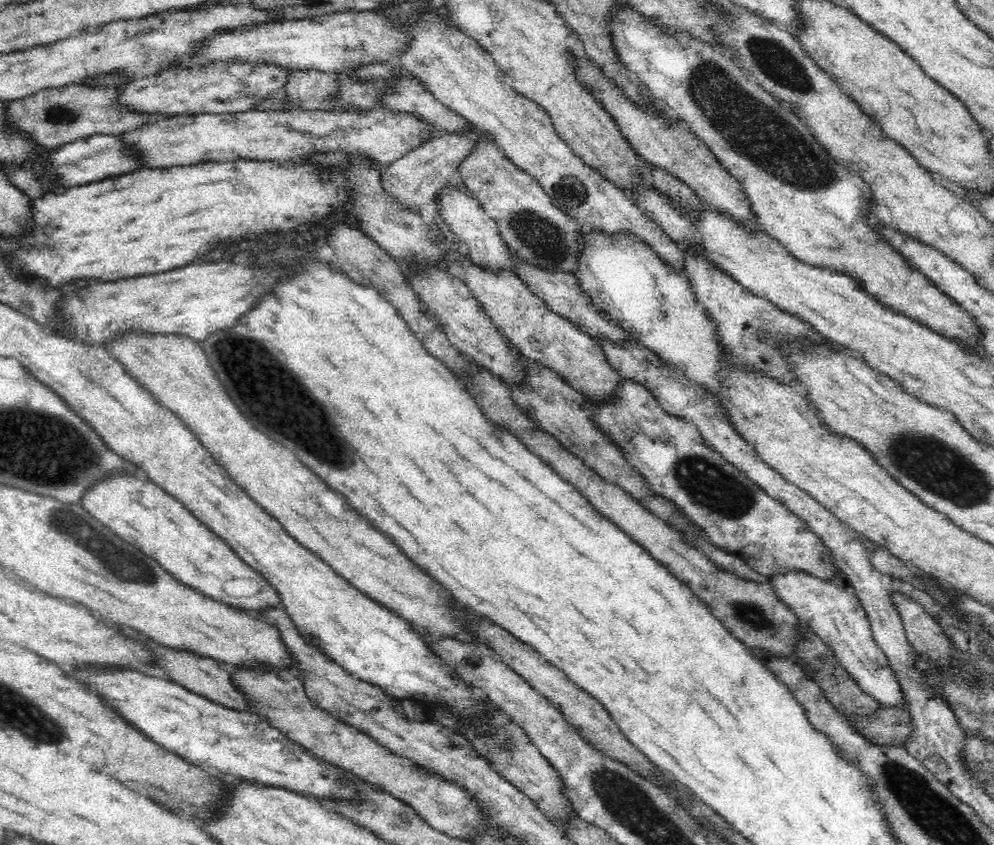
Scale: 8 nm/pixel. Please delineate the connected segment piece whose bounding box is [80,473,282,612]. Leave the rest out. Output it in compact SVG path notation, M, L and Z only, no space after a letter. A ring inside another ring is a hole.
M112 474L82 496L81 506L127 544L156 560L174 579L198 592L245 612L282 606L281 596L257 570L244 563L215 532L164 489L139 474ZM232 580L252 580L258 590L250 596L232 596L224 586Z

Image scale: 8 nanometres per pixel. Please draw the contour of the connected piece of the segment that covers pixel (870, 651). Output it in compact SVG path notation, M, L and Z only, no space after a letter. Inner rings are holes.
M790 570L784 574L768 575L768 583L774 587L777 596L800 617L806 629L811 634L818 635L831 648L844 670L864 694L874 697L880 705L900 705L909 712L909 704L901 691L895 670L874 640L870 622L855 595L854 587L840 570L836 572L836 576L838 577L820 579L806 571Z

